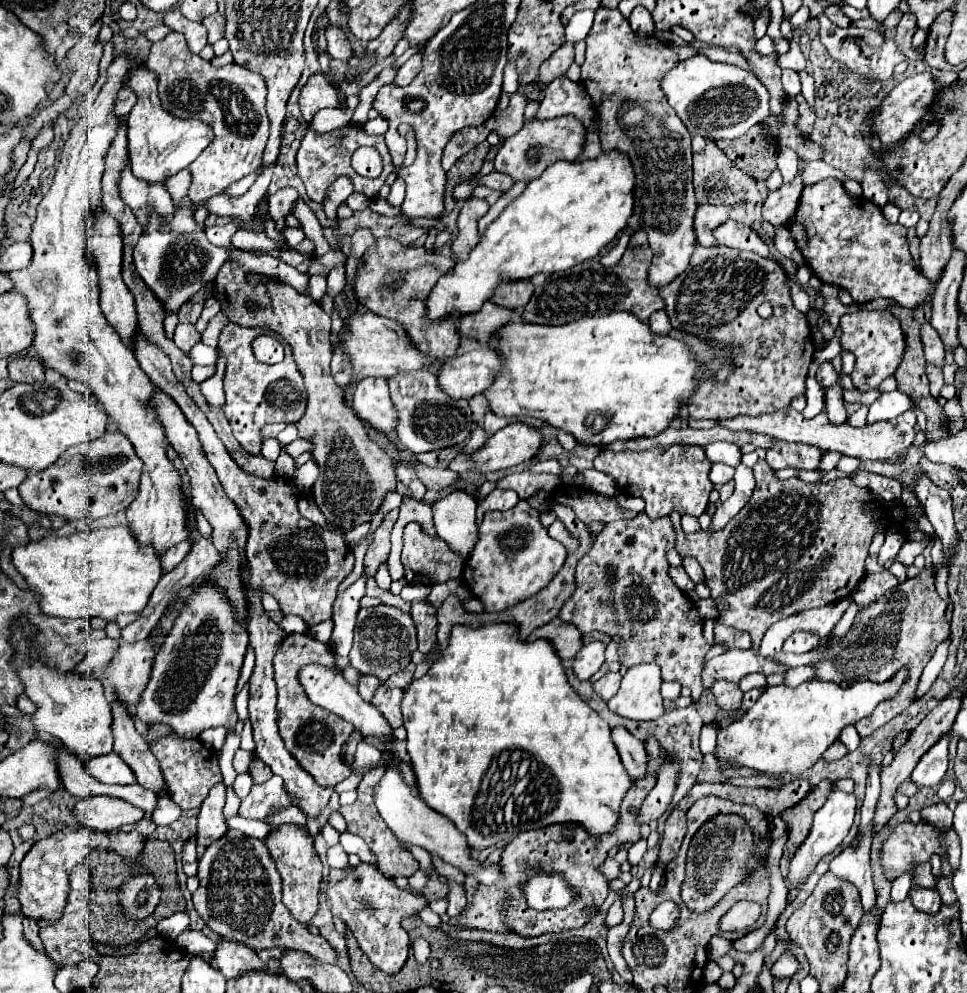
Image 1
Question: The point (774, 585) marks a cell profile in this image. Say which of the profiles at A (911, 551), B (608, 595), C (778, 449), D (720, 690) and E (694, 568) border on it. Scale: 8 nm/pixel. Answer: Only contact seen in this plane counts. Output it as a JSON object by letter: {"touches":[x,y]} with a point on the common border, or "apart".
{"A":{"touches":[917,541]},"B":{"touches":[676,536]},"C":{"touches":[768,465]},"D":"apart","E":{"touches":[699,565]}}

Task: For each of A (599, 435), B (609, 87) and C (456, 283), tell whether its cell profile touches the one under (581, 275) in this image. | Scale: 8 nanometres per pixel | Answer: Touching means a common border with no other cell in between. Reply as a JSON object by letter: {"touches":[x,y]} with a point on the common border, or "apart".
{"A":{"touches":[582,317]},"B":{"touches":[651,260]},"C":{"touches":[573,266]}}

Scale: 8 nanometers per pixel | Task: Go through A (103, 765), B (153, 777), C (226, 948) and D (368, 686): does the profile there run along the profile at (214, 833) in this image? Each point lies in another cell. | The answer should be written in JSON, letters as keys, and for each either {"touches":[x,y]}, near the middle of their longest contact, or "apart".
{"A":"apart","B":"apart","C":"apart","D":"apart"}

